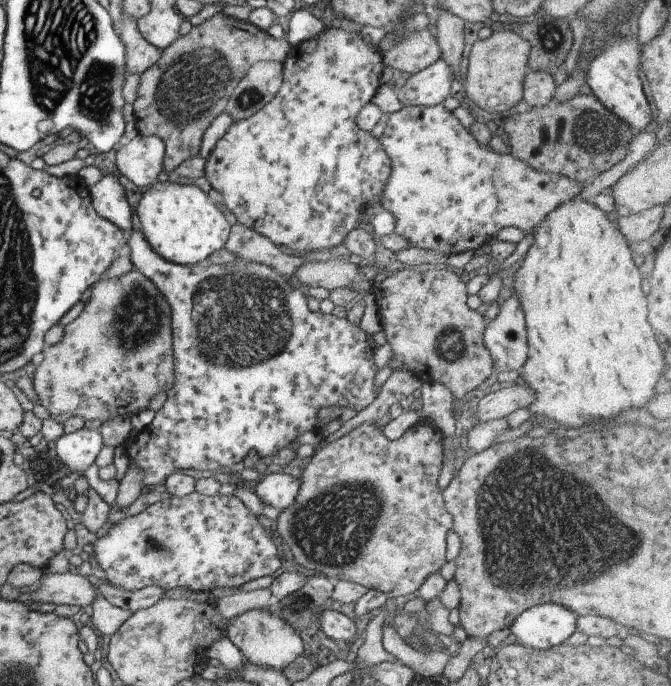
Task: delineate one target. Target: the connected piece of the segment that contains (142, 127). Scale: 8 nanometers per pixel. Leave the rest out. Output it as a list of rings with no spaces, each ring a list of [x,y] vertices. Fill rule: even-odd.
[[[221,12],[197,27],[191,27],[185,36],[177,37],[173,44],[167,45],[161,56],[140,74],[137,97],[132,104],[133,121],[139,134],[153,135],[164,142],[163,170],[169,174],[187,158],[198,156],[200,138],[205,129],[224,112],[231,91],[249,68],[263,61],[281,63],[290,48],[285,38],[275,39],[249,21],[226,17]]]

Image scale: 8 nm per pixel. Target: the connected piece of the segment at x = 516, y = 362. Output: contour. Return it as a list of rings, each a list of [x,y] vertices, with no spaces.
[[[512,292],[499,308],[497,316],[486,322],[483,335],[484,345],[488,350],[493,367],[496,370],[508,367],[515,367],[519,370],[526,359],[526,326],[519,297],[515,297]]]

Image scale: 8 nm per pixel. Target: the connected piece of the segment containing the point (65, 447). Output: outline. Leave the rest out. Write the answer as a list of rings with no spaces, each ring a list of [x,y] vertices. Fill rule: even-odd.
[[[81,428],[70,434],[63,433],[52,445],[56,452],[54,460],[64,474],[83,472],[94,464],[102,445],[97,430]]]

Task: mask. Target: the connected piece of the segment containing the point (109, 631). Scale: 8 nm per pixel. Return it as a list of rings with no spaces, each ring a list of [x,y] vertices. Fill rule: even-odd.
[[[96,590],[96,600],[91,604],[90,622],[98,638],[109,638],[133,614],[129,609],[111,605]]]

